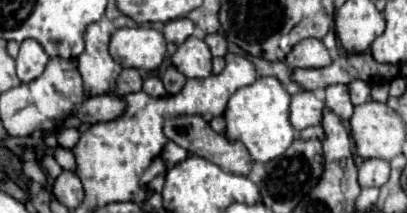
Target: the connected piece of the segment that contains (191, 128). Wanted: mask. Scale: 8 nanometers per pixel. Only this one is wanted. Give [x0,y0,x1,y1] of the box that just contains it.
[164,116,252,174]

